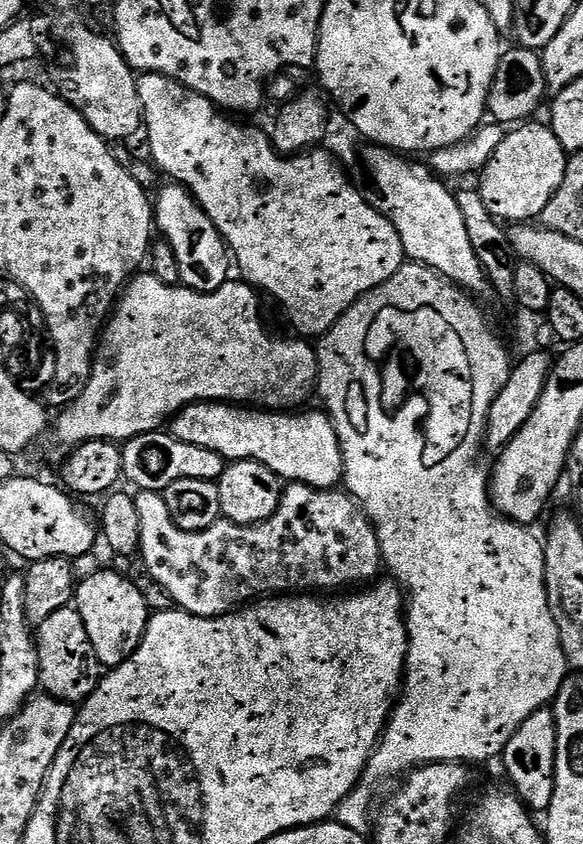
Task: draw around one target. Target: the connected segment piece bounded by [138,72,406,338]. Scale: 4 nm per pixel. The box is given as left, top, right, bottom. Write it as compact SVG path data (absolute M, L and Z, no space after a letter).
M157 72L143 73L138 79L138 94L142 98L144 107L143 127L148 128L148 148L152 151L150 157L151 163L155 165L161 173L164 172L169 177L169 181L175 182L188 189L192 196L200 204L200 209L214 222L214 226L224 236L224 242L228 245L231 255L240 263L240 268L245 272L247 283L255 286L257 289L269 292L272 296L277 296L284 303L284 308L288 311L288 316L292 319L292 324L305 337L316 336L323 337L350 310L354 302L358 302L367 292L374 290L382 282L397 272L405 264L406 257L404 247L400 241L398 230L378 210L374 210L369 204L367 195L363 191L359 192L354 185L348 181L348 176L341 163L325 150L309 150L294 156L285 156L276 151L273 146L269 133L259 132L256 128L247 128L244 124L235 124L231 115L225 114L216 105L211 104L202 94L182 86L176 80L166 78Z

